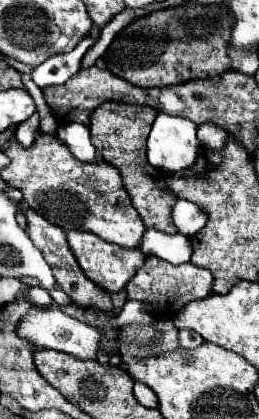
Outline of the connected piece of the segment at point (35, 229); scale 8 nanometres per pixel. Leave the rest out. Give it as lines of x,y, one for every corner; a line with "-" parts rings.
26,209
26,219
28,219
28,235
30,239
34,241
34,245
38,245
38,249
42,251
46,263
52,267
52,273
60,285
60,289
74,301
78,303
80,307
82,305
96,305
98,309
106,309
106,311
112,311
112,301
108,299
108,295
94,283
90,283
90,279
86,279
86,275
82,273
68,241
66,241
66,231
48,223
44,217
40,217
36,211
32,209

